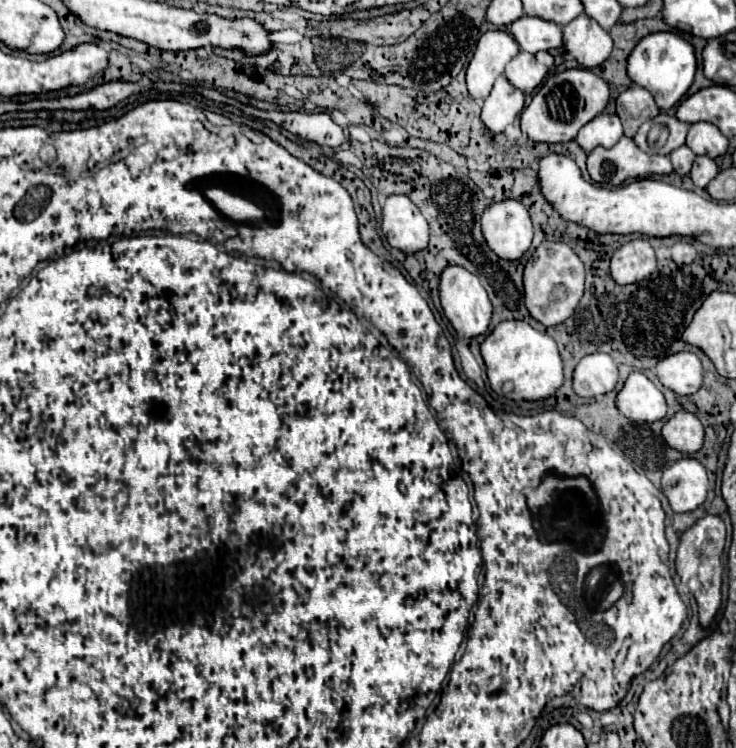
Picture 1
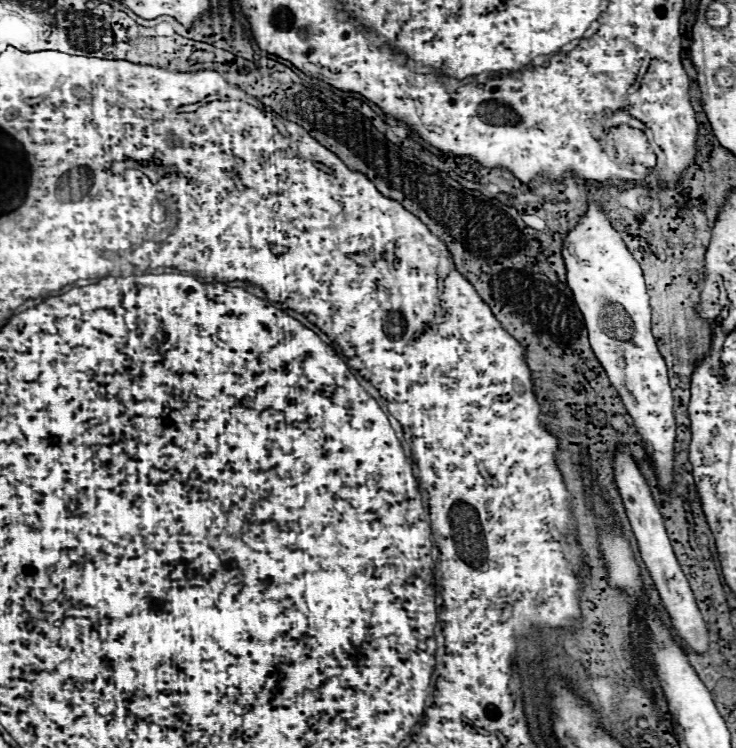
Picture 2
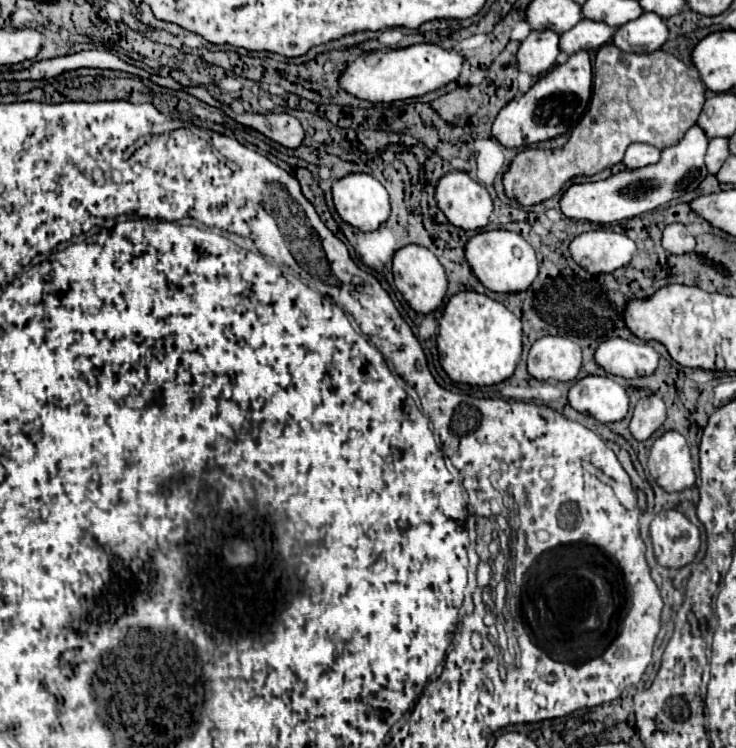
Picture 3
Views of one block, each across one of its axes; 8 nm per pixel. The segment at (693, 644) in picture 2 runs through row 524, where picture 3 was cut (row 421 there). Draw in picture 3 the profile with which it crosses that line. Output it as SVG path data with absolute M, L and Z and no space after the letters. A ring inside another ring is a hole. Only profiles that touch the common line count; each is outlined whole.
M658 396L642 398L632 414L630 432L636 440L648 440L666 420L666 406Z

